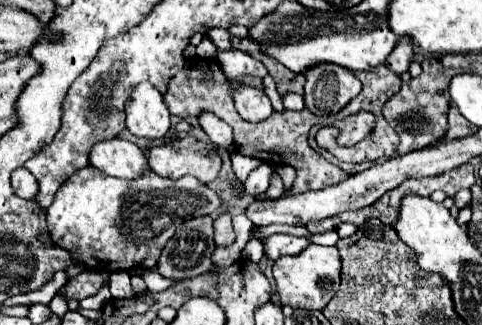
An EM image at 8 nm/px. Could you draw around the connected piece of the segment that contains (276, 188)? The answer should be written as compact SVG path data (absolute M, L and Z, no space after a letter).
M273 174L273 178L271 178L271 186L267 188L267 196L269 196L269 200L281 198L283 192L285 192L285 190L283 190L283 182L281 182L279 174Z

